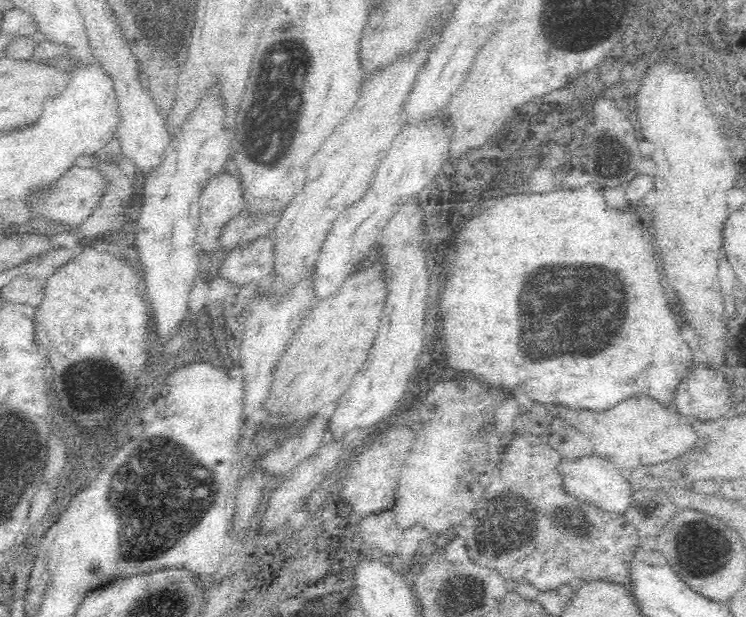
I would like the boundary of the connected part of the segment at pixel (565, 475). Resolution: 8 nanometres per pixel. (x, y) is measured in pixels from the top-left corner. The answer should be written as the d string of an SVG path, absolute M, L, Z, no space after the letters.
M588 456L588 458L564 458L558 464L560 476L562 476L562 486L564 490L574 496L574 498L582 498L592 502L594 506L602 508L602 510L610 510L610 512L624 512L628 508L630 502L630 486L628 482L620 476L618 468L610 462L604 460L600 456Z

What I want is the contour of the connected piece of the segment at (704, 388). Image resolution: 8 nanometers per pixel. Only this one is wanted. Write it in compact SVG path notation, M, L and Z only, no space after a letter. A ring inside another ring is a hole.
M694 362L682 378L680 378L676 394L674 394L674 402L680 412L698 416L700 420L722 418L728 414L730 384L726 382L726 376L722 372L708 368L706 362ZM690 370L694 370L694 374L700 374L702 378L692 380L688 376Z

